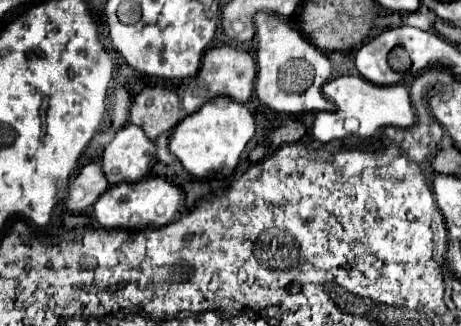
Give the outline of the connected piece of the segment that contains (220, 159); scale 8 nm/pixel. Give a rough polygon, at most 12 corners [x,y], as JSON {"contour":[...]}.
{"contour":[[216,97],[184,117],[170,151],[194,177],[236,167],[254,137],[246,105]]}

